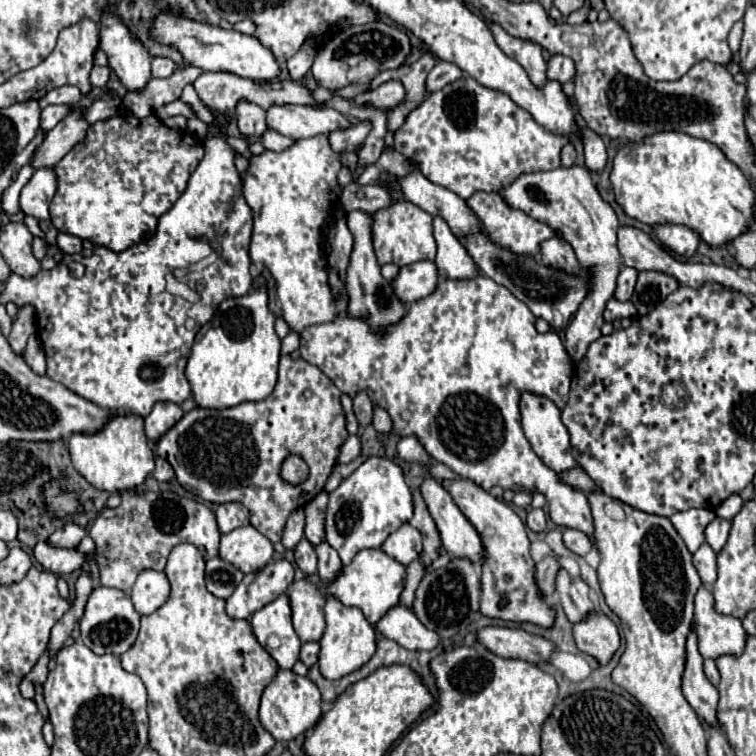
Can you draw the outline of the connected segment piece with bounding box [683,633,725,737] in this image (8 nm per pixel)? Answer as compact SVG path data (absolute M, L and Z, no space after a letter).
M695 633L687 637L687 665L683 673L683 693L691 703L693 711L699 715L699 719L709 727L717 727L719 733L725 737L725 729L717 719L719 693L703 673L703 657L695 645Z

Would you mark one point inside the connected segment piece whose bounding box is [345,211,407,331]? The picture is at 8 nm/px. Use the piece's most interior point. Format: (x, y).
(369, 294)

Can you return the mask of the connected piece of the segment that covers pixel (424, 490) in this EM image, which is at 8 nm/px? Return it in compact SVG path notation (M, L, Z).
M433 477L421 483L421 495L429 507L431 517L441 535L441 545L457 559L469 559L471 563L483 561L483 543L477 529L459 511L451 495Z

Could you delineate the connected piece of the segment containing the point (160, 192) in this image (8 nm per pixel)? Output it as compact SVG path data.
M123 109L123 111L119 111L119 115L115 115L115 117L109 117L109 119L105 119L105 121L93 123L93 125L87 129L85 139L79 141L79 143L53 167L53 171L55 171L55 175L57 175L57 193L55 193L53 201L51 201L51 223L55 225L57 231L71 233L71 235L75 235L75 237L79 237L79 239L87 239L87 241L91 241L91 243L95 243L95 245L105 245L105 247L109 247L109 249L113 249L113 251L123 251L123 249L127 249L127 247L131 247L131 245L135 245L135 243L141 243L141 241L149 239L151 235L155 235L159 217L161 217L163 213L167 213L167 211L175 205L175 201L181 197L181 193L185 191L187 181L189 181L193 169L199 165L201 159L203 159L203 143L201 143L201 139L193 137L191 133L185 133L185 131L171 129L171 127L163 125L163 123L157 119L157 115L149 115L149 117L145 117L145 119L137 119L131 111Z

